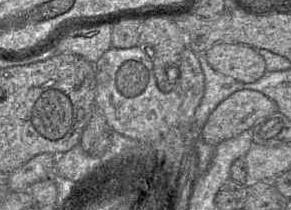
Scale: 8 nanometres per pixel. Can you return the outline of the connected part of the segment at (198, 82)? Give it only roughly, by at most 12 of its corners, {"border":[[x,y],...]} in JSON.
{"border":[[139,45],[94,65],[97,109],[119,134],[156,144],[191,126],[204,95],[197,53],[169,93]]}

